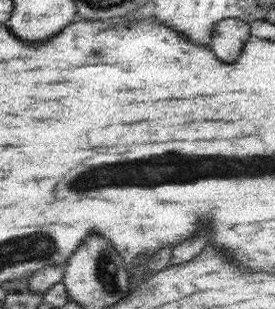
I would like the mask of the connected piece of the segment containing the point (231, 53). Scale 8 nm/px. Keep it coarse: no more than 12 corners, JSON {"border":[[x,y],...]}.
{"border":[[240,18],[216,22],[209,48],[235,62],[251,36]]}

